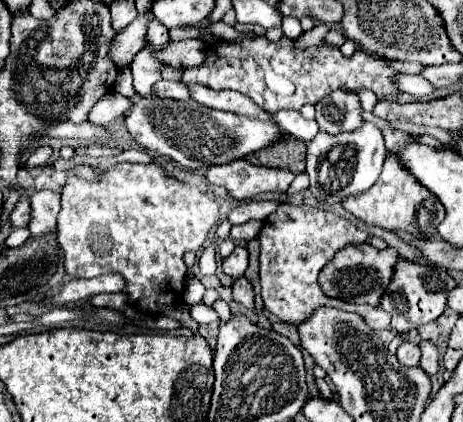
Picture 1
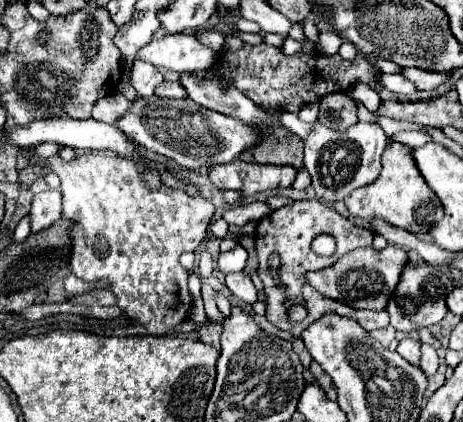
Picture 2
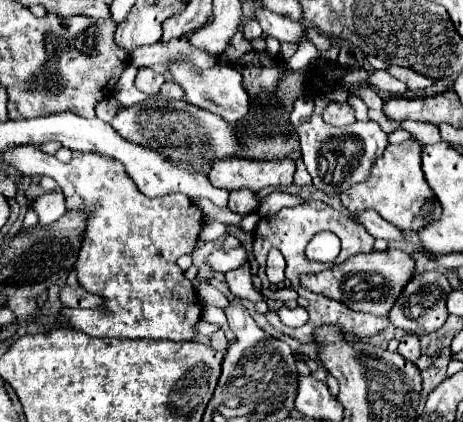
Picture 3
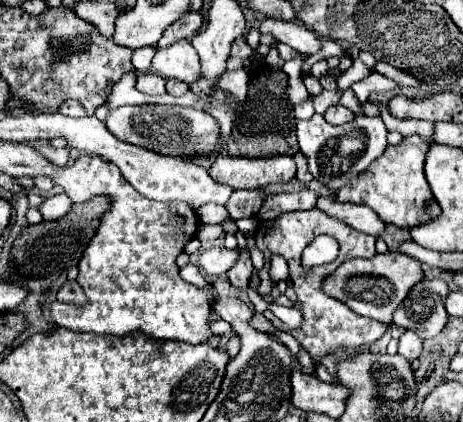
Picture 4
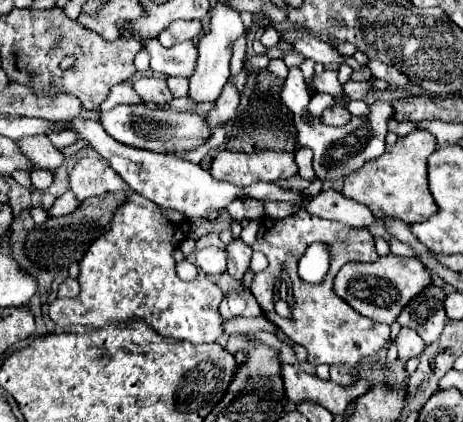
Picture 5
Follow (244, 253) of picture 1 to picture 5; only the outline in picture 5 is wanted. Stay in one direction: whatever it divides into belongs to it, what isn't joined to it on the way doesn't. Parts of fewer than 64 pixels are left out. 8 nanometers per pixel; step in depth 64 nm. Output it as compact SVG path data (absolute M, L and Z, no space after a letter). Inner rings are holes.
M214 246L202 248L196 252L196 264L208 276L222 274L226 270L226 252L220 248L214 248Z

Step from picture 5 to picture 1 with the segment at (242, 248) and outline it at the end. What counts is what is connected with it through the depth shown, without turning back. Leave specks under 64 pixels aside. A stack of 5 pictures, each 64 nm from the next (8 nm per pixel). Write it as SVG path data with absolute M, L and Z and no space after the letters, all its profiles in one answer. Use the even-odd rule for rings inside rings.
M240 276L240 278L234 278L232 280L232 292L234 292L234 300L244 304L246 308L254 308L254 290L252 290L252 284L248 278Z

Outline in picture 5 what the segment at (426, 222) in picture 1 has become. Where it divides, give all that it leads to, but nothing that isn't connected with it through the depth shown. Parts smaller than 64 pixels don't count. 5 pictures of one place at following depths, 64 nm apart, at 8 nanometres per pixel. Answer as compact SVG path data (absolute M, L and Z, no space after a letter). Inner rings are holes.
M414 130L408 136L400 136L394 146L386 146L382 156L364 162L362 168L344 178L344 196L368 206L376 218L390 216L406 224L428 220L438 210L428 190L428 158L436 146L436 138L426 130Z

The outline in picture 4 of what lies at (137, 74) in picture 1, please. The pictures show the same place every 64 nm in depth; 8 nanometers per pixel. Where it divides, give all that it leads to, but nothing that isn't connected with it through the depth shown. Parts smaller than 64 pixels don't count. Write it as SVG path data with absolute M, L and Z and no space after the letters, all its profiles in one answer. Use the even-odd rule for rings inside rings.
M138 74L138 82L136 82L136 88L144 94L150 94L150 96L156 96L156 94L166 94L166 78L158 76L158 74Z

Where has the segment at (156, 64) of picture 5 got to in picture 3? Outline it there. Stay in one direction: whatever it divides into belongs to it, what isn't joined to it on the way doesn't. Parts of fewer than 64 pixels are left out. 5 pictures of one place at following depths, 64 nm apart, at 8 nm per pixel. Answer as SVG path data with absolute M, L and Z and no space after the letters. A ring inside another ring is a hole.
M172 58L162 66L166 66L166 70L172 74L172 80L184 88L190 104L196 104L198 108L204 108L212 114L218 114L226 122L236 122L246 116L248 92L242 86L242 74L236 68L226 68L222 64L216 64L210 70L200 70L186 58Z

